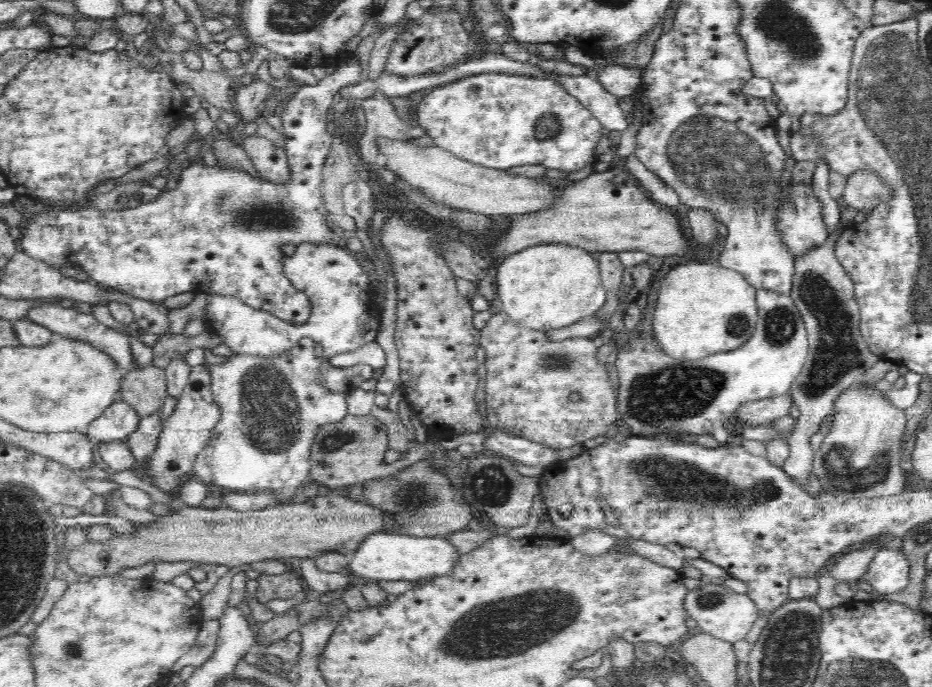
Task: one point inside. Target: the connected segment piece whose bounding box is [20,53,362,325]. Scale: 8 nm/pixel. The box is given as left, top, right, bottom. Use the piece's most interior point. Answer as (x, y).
(219, 231)

